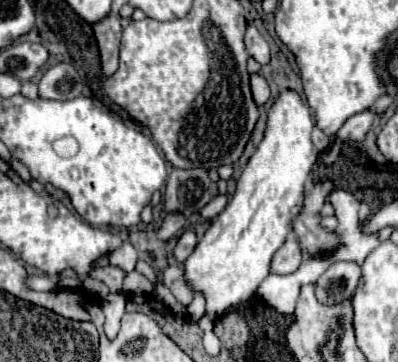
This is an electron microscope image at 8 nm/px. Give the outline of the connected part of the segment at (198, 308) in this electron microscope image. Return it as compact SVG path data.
M197 295L193 303L187 307L187 317L189 321L199 321L203 315L205 315L205 301L201 299L201 295Z

